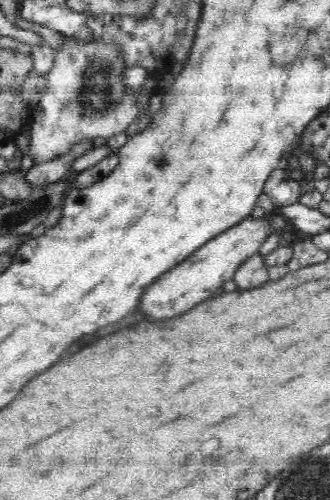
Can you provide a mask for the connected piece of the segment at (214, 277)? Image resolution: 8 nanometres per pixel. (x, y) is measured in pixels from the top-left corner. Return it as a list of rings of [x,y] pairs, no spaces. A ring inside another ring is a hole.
[[[244,219],[234,227],[226,229],[207,241],[201,248],[198,248],[188,260],[178,264],[178,269],[170,273],[170,277],[162,277],[158,285],[150,285],[150,293],[146,293],[146,305],[142,305],[148,321],[162,319],[162,317],[176,317],[178,313],[186,313],[186,309],[192,309],[200,301],[210,297],[210,291],[216,287],[223,287],[222,281],[230,281],[237,269],[249,259],[250,256],[258,253],[262,241],[272,233],[274,229],[264,219]]]

